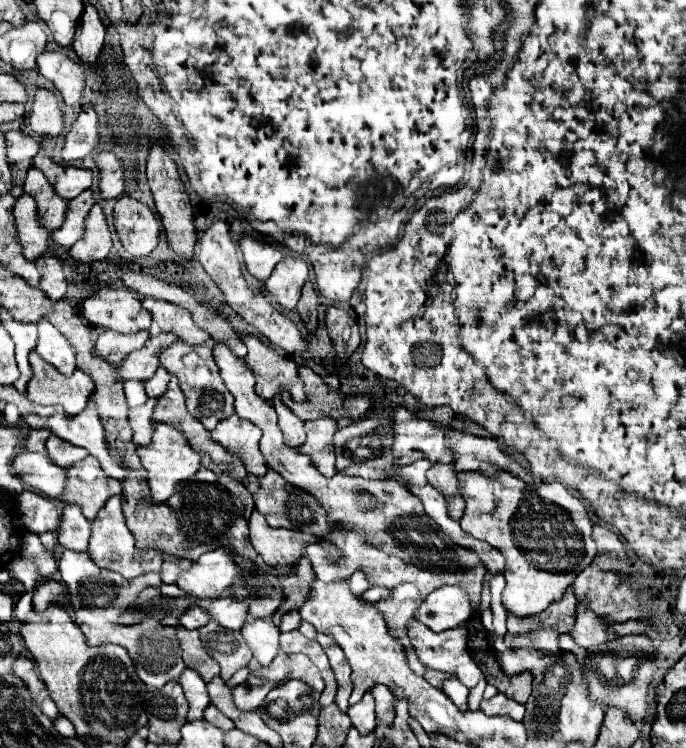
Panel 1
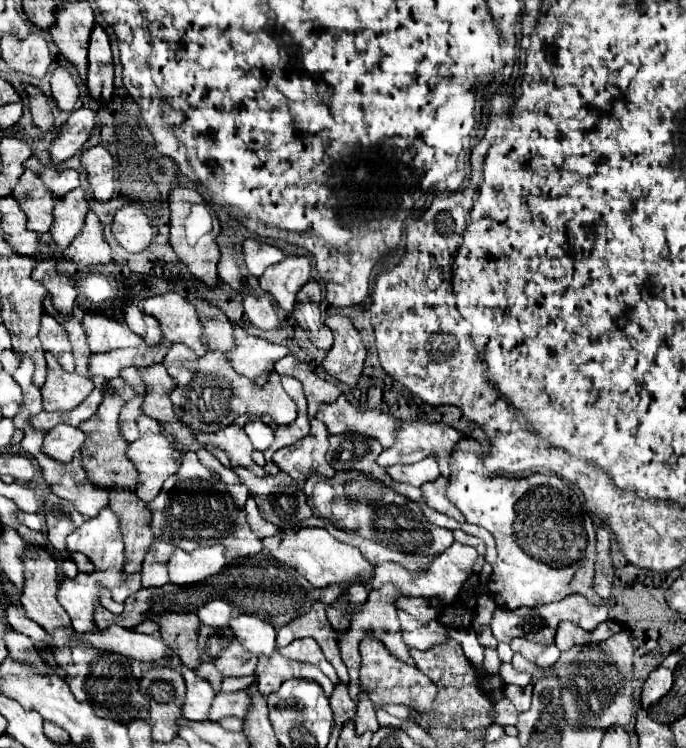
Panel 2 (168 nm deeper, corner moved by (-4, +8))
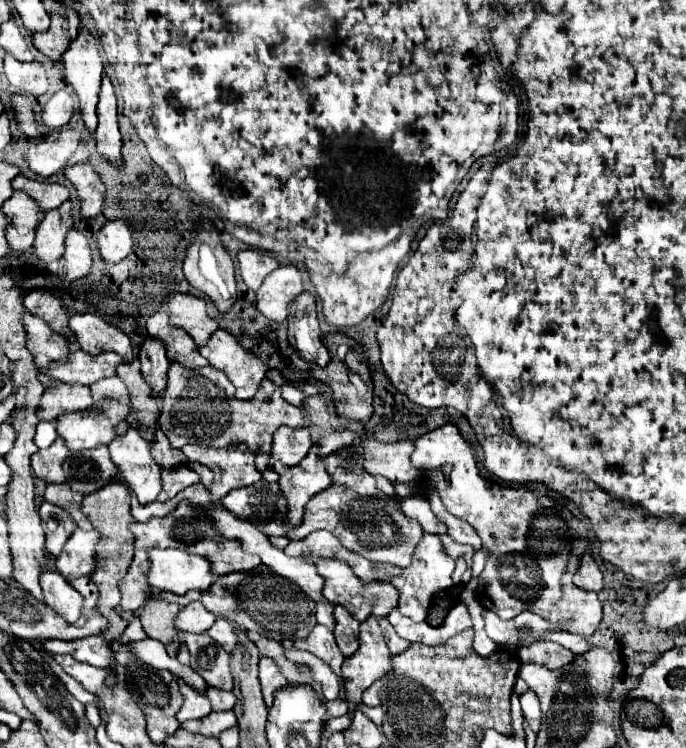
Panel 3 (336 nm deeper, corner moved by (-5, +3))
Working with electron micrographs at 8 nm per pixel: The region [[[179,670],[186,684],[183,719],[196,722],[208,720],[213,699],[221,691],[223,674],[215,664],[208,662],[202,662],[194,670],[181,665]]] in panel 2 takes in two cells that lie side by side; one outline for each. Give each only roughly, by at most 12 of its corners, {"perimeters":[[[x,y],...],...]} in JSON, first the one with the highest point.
{"perimeters":[[[202,662],[195,672],[221,691],[223,674],[213,663]],[[195,669],[179,670],[186,684],[183,719],[209,719],[216,693]]]}

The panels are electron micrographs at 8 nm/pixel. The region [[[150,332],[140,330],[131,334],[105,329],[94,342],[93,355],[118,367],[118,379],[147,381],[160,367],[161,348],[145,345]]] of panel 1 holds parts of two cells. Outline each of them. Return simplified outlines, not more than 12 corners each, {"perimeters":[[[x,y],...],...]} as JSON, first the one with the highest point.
{"perimeters":[[[105,329],[94,356],[119,367],[143,348],[149,331],[123,334]],[[147,344],[127,355],[118,379],[147,381],[160,367],[161,348]]]}

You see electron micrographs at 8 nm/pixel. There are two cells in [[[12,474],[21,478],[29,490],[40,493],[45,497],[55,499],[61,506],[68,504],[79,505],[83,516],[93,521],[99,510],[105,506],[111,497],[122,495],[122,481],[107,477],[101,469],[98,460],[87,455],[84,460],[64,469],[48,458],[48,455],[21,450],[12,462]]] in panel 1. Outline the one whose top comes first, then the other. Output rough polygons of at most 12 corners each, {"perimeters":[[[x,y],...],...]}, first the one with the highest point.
{"perimeters":[[[21,450],[12,474],[29,490],[60,501],[66,469]],[[87,455],[66,469],[61,506],[93,521],[122,481]]]}

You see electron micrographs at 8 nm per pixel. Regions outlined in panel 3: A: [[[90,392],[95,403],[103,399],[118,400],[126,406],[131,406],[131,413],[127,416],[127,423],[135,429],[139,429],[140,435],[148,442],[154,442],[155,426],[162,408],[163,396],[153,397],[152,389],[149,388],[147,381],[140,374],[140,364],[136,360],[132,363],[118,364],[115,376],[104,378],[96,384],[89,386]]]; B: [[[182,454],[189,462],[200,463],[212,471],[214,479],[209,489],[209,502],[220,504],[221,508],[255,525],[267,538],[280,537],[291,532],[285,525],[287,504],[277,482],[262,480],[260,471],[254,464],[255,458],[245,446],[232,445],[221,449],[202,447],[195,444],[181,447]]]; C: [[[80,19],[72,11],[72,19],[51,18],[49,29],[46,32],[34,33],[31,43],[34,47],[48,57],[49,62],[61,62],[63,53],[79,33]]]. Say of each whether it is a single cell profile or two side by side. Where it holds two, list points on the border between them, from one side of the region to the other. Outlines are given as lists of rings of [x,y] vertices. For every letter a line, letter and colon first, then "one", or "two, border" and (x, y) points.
A: two, border (115, 376), (119, 378), (127, 390), (130, 404)
B: two, border (261, 480), (254, 484), (234, 488), (219, 503)
C: one

